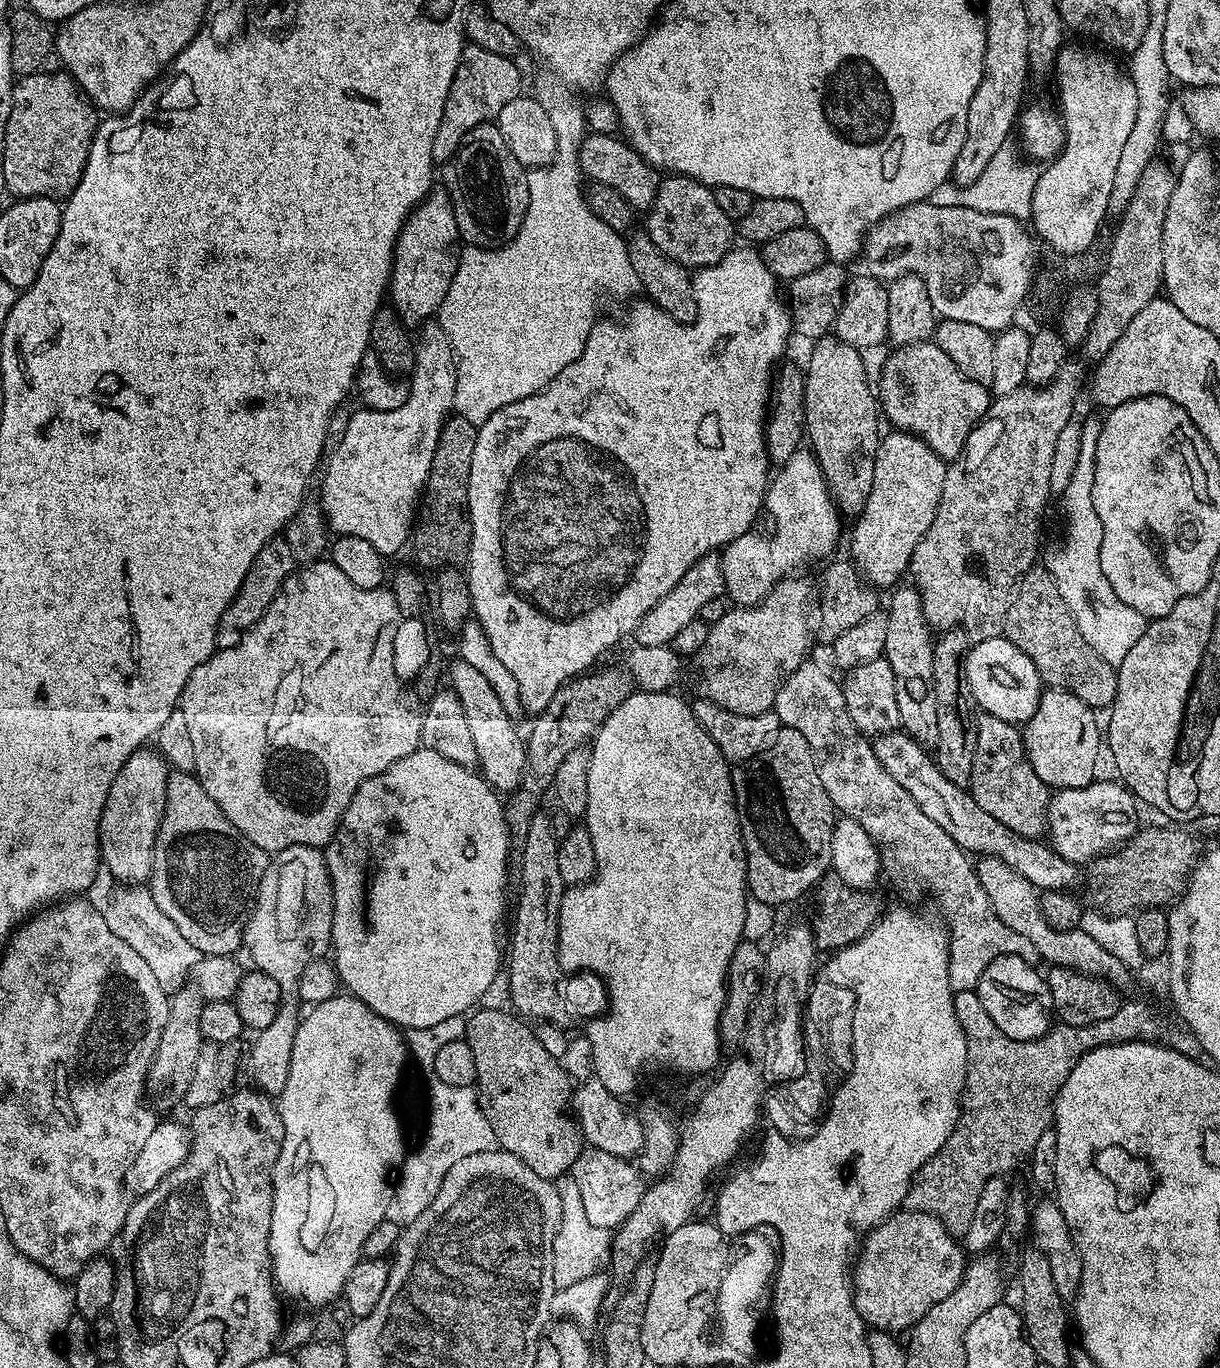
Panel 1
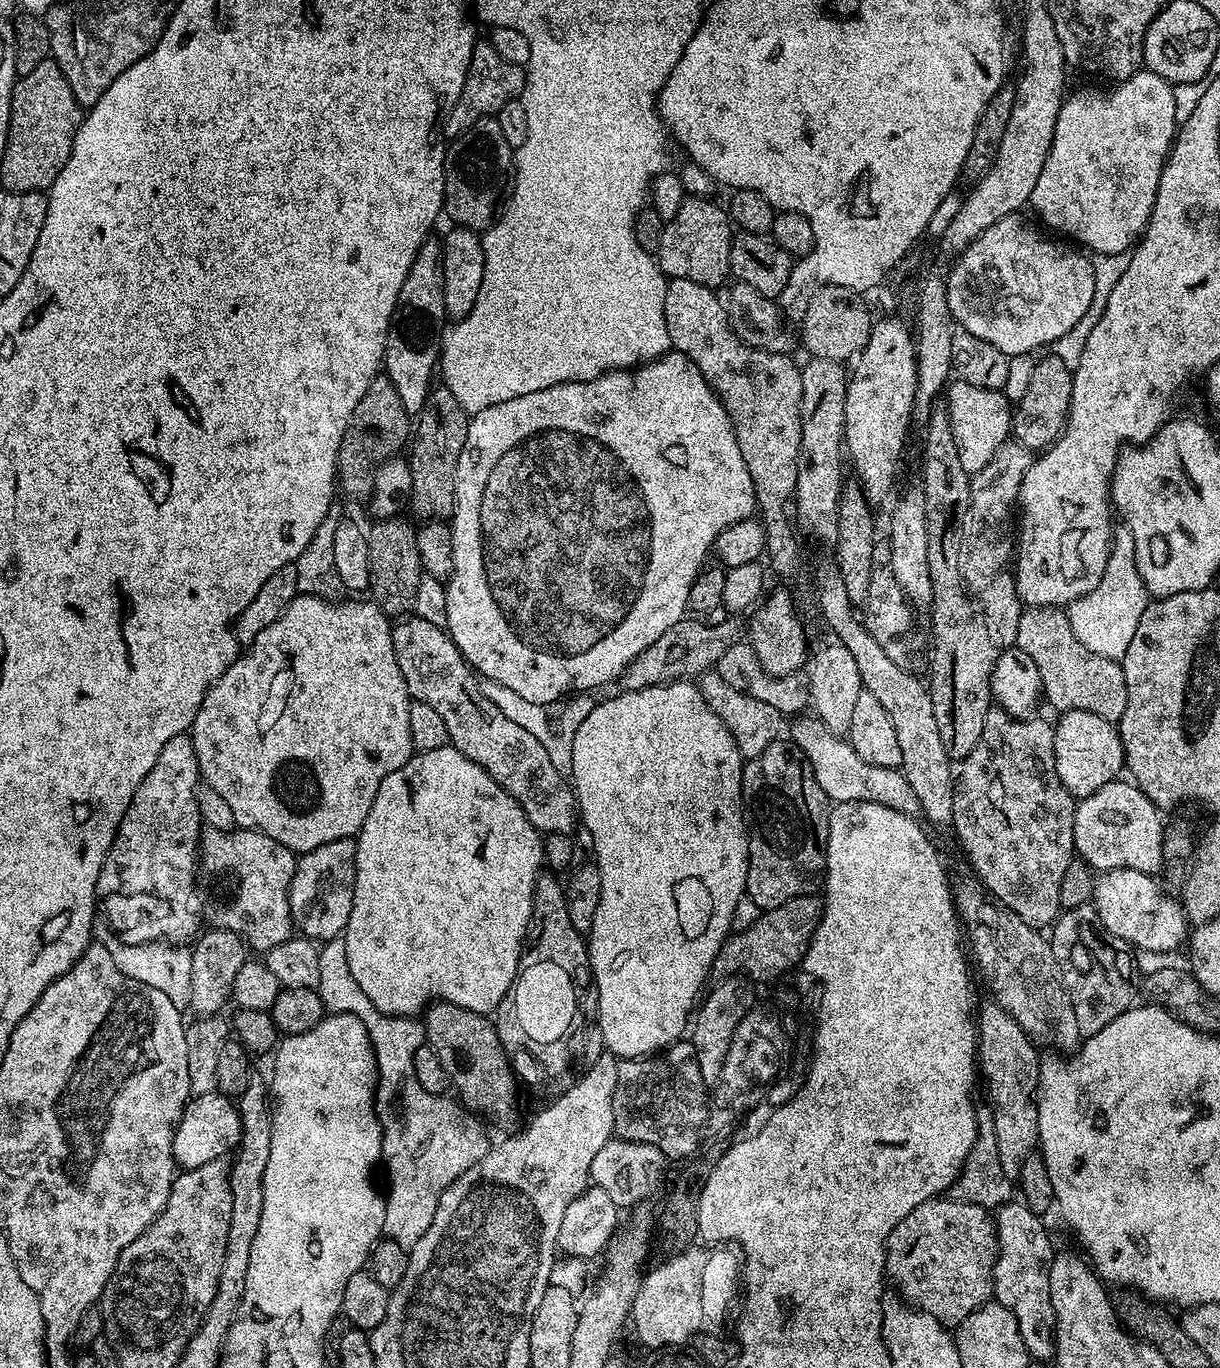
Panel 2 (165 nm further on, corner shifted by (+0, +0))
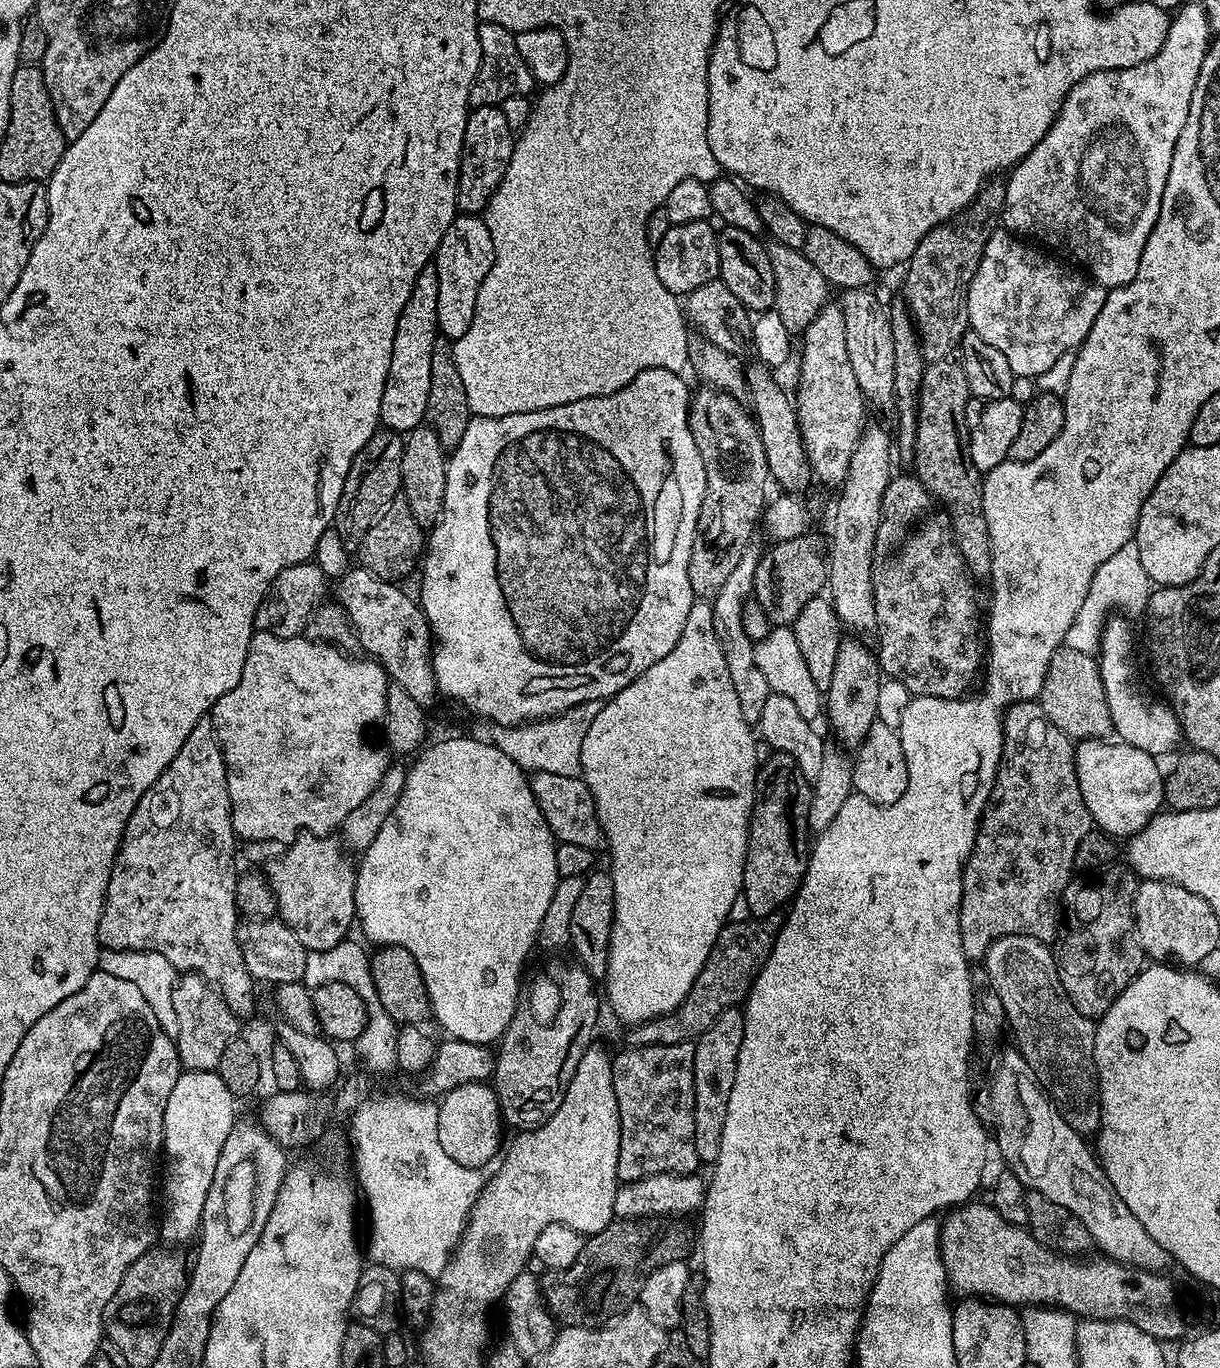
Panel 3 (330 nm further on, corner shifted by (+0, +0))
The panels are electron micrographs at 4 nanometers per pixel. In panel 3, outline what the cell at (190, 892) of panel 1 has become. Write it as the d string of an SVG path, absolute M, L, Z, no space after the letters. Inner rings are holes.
M305 834L296 837L280 858L266 865L279 919L294 930L294 938L309 952L338 946L338 942L349 939L351 932L348 931L357 923L356 868L348 859L349 853L335 835Z

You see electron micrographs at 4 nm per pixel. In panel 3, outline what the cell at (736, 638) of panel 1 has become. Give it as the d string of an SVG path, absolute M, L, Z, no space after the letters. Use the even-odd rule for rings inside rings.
M829 302L802 333L804 349L799 349L800 385L794 391L794 403L801 440L808 455L812 475L824 484L843 485L854 446L864 432L866 401L854 378L846 352L845 319L839 303Z

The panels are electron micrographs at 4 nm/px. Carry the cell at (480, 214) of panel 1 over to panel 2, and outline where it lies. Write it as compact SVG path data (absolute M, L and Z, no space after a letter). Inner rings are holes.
M494 118L480 120L473 128L455 137L451 141L444 157L444 212L453 225L469 228L477 234L483 234L494 227L505 207L506 197L514 179L514 150L502 138L502 126Z

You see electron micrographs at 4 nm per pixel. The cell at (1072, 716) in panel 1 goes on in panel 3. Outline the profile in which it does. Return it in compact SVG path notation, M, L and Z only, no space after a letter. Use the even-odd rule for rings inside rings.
M1111 739L1081 740L1076 744L1076 773L1078 774L1078 790L1082 790L1082 802L1086 802L1086 810L1090 810L1093 825L1099 831L1108 833L1113 838L1127 838L1142 830L1150 818L1161 811L1164 804L1164 776L1158 765L1157 757L1146 754L1134 746L1123 742L1111 744Z

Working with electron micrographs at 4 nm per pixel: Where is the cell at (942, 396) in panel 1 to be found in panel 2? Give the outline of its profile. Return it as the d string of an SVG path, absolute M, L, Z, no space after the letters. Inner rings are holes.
M959 378L947 385L947 396L948 417L954 430L954 446L957 447L962 470L966 470L969 477L977 476L996 457L996 451L1009 443L1014 404L1004 396L1003 391L995 392L982 386L970 386L970 382Z

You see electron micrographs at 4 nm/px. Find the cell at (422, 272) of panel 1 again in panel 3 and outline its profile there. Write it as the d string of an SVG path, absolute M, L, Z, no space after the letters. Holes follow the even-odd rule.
M430 263L422 266L418 278L414 278L414 290L410 290L410 298L406 298L406 306L402 306L402 314L398 314L398 326L394 330L394 350L390 354L390 370L386 374L386 386L382 390L380 407L380 424L387 431L407 434L425 423L428 414L426 398L430 398L430 354L438 338L437 322L438 274L435 263Z

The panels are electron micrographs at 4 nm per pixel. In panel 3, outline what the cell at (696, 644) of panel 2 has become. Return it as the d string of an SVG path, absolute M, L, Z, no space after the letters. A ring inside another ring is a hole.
M812 534L778 540L771 546L773 548L765 556L761 555L756 564L756 581L752 587L754 600L764 607L766 618L773 626L790 626L802 612L802 606L825 591L828 583L826 548Z

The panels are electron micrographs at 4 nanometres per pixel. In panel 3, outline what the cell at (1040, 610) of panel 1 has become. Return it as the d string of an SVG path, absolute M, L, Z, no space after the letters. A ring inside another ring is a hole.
M1067 646L1057 647L1050 658L1046 682L1042 682L1038 702L1046 718L1050 718L1050 722L1054 722L1054 726L1072 737L1073 741L1102 740L1113 735L1100 666L1092 656Z

